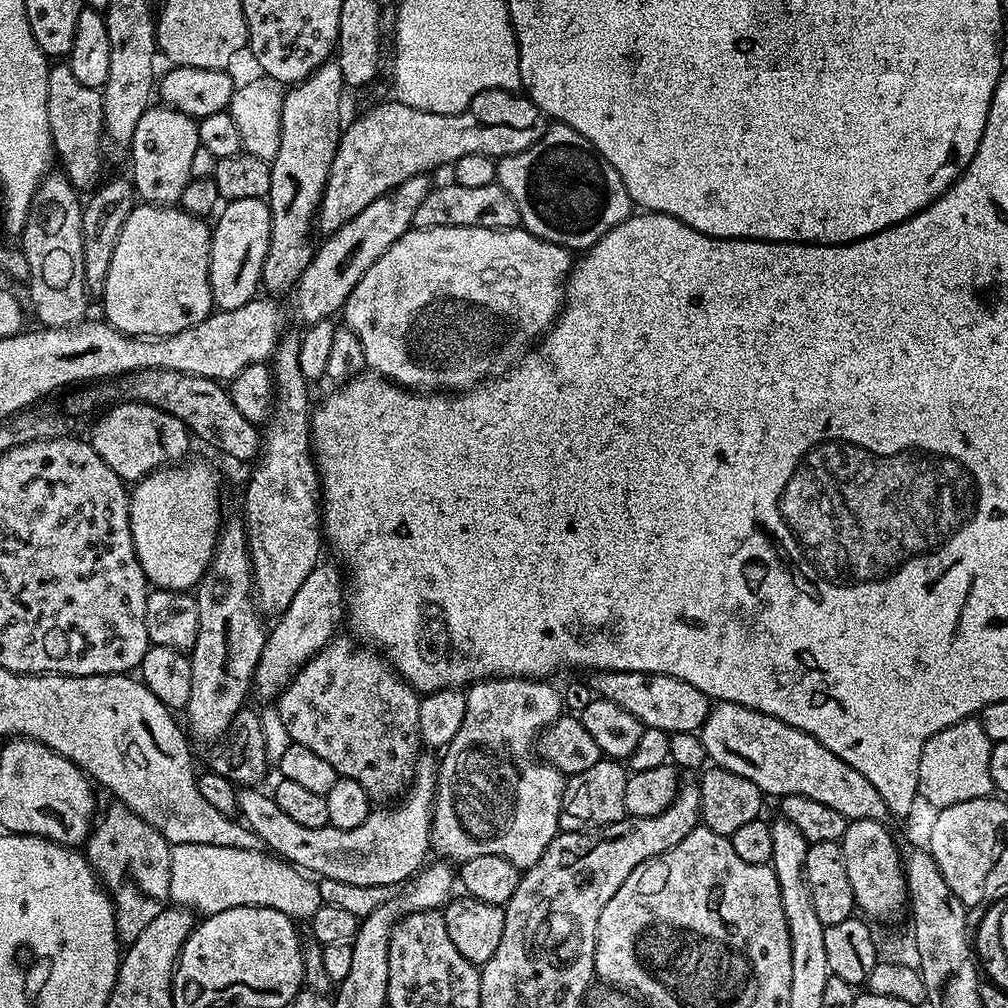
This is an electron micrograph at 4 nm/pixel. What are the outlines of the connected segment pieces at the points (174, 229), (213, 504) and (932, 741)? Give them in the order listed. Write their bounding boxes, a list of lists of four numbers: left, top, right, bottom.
[[102,203,214,336],[128,463,222,592],[918,719,994,810]]

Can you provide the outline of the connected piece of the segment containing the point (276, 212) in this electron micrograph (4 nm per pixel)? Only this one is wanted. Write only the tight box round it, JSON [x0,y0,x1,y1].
[263,63,346,292]

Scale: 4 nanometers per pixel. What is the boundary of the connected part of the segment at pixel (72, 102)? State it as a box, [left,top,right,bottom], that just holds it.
[46,62,104,190]

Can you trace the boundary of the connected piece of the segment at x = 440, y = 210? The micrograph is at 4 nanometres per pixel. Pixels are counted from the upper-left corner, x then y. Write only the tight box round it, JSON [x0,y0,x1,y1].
[412,182,520,228]

